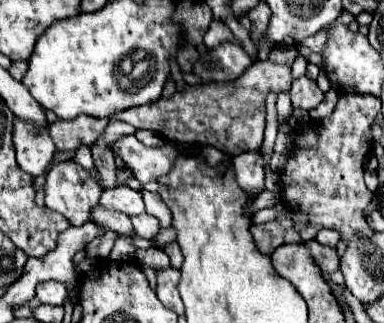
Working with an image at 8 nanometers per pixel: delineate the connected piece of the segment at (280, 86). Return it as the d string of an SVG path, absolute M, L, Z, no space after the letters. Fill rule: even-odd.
M254 61L236 81L230 83L208 83L208 85L186 85L184 91L176 91L170 99L158 99L148 105L132 107L126 111L118 111L110 115L110 121L124 121L134 125L136 129L150 129L154 133L160 133L170 143L188 143L188 145L212 145L220 149L226 155L240 155L246 151L256 151L262 145L264 139L264 127L266 127L266 97L268 93L284 93L290 89L290 67L286 65L274 65L270 61Z

